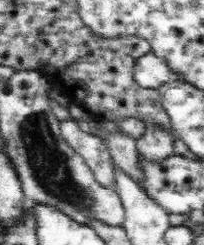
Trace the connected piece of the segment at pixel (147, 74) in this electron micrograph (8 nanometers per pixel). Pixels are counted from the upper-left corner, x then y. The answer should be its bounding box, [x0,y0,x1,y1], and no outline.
[132,52,172,88]

